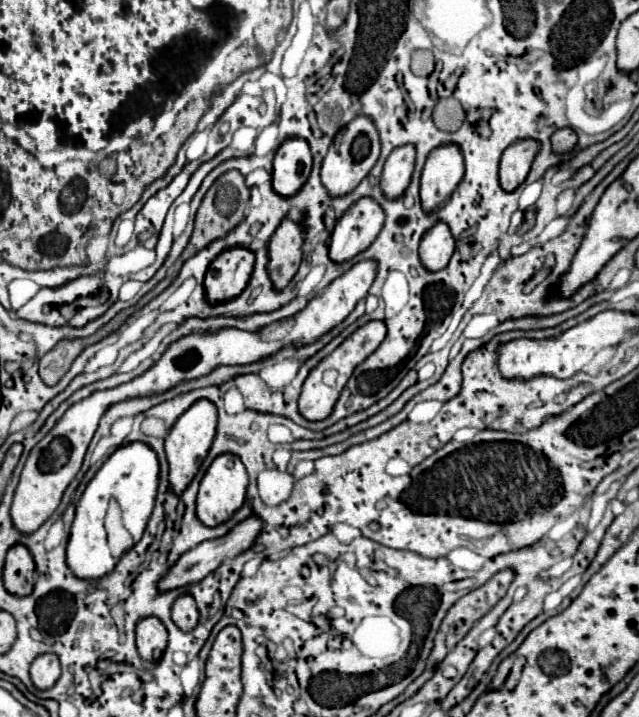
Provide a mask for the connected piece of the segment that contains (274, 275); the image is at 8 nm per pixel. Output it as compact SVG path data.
M284 217L268 243L268 273L276 289L284 289L296 275L302 263L302 243L304 225L302 221L292 221Z

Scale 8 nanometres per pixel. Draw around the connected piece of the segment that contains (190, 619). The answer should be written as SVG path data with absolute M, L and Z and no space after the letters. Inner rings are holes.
M180 595L172 605L172 621L182 629L190 631L198 625L198 609L192 595Z

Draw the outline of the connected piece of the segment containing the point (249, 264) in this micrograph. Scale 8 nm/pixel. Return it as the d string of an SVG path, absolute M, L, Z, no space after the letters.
M244 247L224 249L208 267L204 287L210 303L222 303L234 299L248 285L254 269L256 255Z

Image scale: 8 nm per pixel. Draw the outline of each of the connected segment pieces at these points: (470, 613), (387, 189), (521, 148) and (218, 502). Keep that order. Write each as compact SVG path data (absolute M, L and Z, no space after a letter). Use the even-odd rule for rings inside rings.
M504 569L504 571L496 573L488 583L484 583L482 587L470 591L468 595L464 595L462 599L458 599L458 601L452 605L452 609L450 609L448 615L444 617L444 621L442 621L442 625L440 625L440 631L438 631L438 635L436 635L434 649L432 649L430 659L428 659L428 669L434 669L434 667L456 647L456 643L470 631L470 627L506 595L506 591L508 591L512 579L514 579L514 571L512 571L512 569Z
M414 145L396 147L388 155L382 171L382 191L386 197L396 199L406 191L414 171L414 159L416 159Z
M522 139L512 143L502 153L500 185L506 191L514 191L520 183L524 183L538 149L540 149L540 143L536 139Z
M230 453L218 455L200 481L198 501L196 501L198 519L208 527L216 527L216 525L228 521L232 517L232 513L242 507L244 497L246 497L246 487L248 487L248 473L246 473L246 467L240 461L240 457L230 455Z

